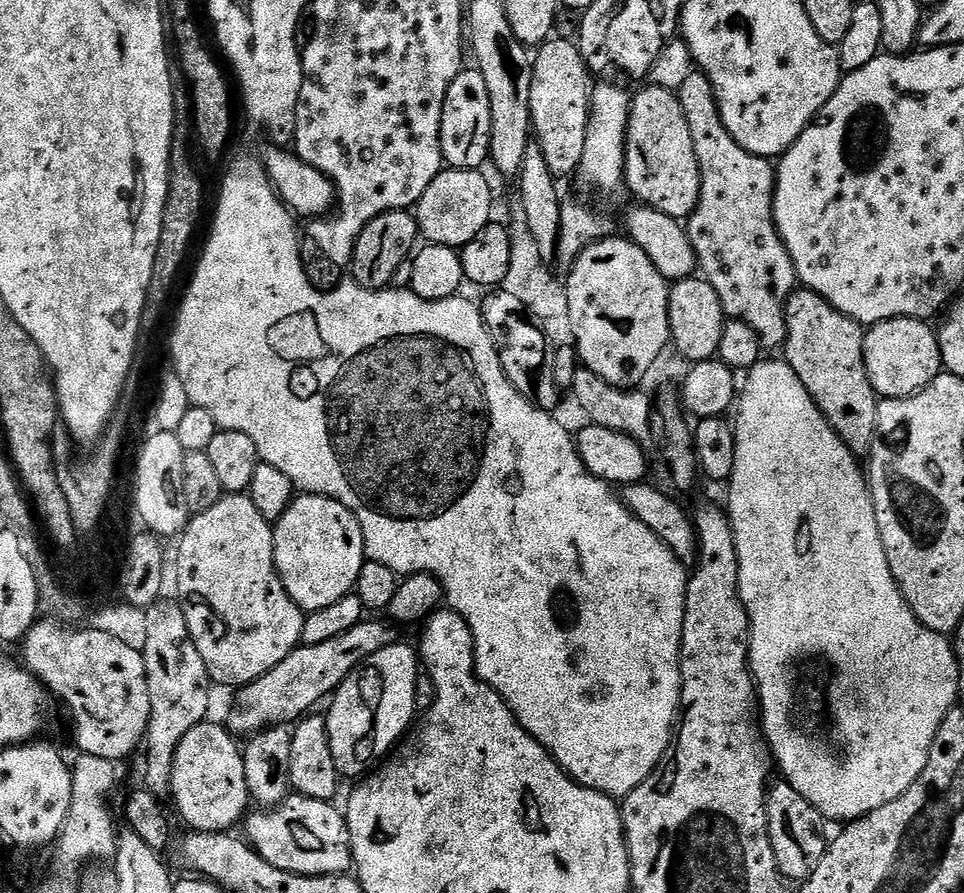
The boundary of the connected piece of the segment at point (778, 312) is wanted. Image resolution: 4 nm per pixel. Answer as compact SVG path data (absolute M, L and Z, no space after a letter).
M693 70L690 78L682 82L678 95L686 114L686 123L690 126L690 138L694 138L694 154L698 154L700 163L700 201L694 214L686 221L699 271L708 279L710 286L718 290L725 317L746 322L746 326L756 331L765 349L783 349L784 339L788 336L786 302L796 291L798 281L796 267L786 250L774 216L776 169L773 161L769 157L755 156L742 150L742 146L730 138L720 117L720 107L716 105L712 84L703 72Z

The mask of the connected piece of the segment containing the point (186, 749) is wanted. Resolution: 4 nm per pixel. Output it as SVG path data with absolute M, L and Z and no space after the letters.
M212 723L194 726L194 730L182 738L174 758L170 796L176 799L181 818L193 832L227 832L235 829L235 824L240 819L241 823L249 811L250 797L241 745L236 745L237 737L223 723Z

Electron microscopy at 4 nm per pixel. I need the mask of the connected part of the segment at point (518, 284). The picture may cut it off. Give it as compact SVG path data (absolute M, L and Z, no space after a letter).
M517 221L517 226L513 227L511 233L511 264L502 285L503 291L521 300L531 313L533 321L536 321L543 329L553 349L576 345L565 285L561 281L559 283L552 274L549 263L542 258L538 242L525 222Z

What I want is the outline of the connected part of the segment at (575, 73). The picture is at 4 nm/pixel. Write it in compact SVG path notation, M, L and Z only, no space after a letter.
M552 38L545 41L539 47L537 54L533 61L533 72L531 80L531 92L530 92L530 114L532 115L532 130L534 133L535 143L542 146L542 152L546 158L546 163L550 166L550 174L556 176L557 181L564 182L567 176L577 175L580 172L580 163L582 162L582 153L586 150L586 130L588 129L588 118L592 111L591 102L591 89L592 81L590 82L590 70L581 56L579 47L571 40L561 40L559 38Z

